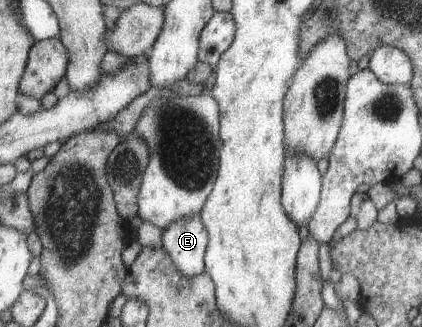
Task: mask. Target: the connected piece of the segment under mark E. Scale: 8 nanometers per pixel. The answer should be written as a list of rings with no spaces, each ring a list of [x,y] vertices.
[[[200,214],[177,220],[164,232],[163,248],[183,276],[195,278],[207,272],[205,256],[210,236]]]

